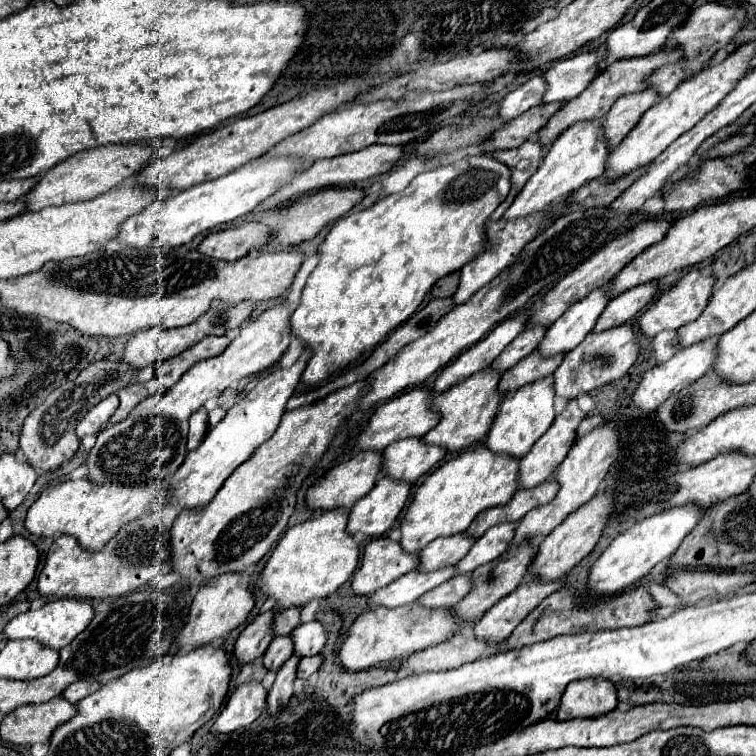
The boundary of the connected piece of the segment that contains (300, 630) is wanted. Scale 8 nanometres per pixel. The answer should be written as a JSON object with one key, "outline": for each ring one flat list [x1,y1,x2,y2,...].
{"outline":[[319,621,303,623,291,635,293,635,293,641,295,641,295,653,301,655,301,657,321,653,325,643,327,643,327,629]]}

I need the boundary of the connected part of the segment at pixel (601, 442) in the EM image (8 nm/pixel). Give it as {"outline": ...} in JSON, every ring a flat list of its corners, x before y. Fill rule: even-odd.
{"outline":[[613,421,603,423,595,429,591,429,587,435,583,435,567,453,565,461,559,465,555,479,559,481,559,493,555,495,553,501,549,501,547,505,541,505,537,509,531,509,517,525,515,531,515,539,511,541,511,545,517,545,529,537,545,537,549,531,553,531,569,513,573,513,577,507,581,507,583,503,587,503,597,489,601,487,601,481,605,479,609,467,613,461,617,461,619,457,619,433,617,433,617,425]]}

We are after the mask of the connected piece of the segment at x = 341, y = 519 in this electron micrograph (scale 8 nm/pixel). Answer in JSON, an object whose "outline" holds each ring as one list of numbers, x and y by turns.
{"outline":[[331,509,323,511,315,517,311,517,305,523,299,523,291,527,279,541,277,549,273,551,271,559,265,565,265,571,259,581,261,593,267,597,273,597,277,603,277,609,287,609,287,607,297,607,297,605,307,605,313,599,325,599,331,593,335,593,357,569,359,563,359,545,355,543,353,535,347,531,347,521,349,521,349,509]]}

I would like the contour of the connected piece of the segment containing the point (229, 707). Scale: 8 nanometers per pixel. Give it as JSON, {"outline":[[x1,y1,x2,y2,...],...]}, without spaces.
{"outline":[[249,681,239,685,229,703,219,713,217,721,213,723,213,733,231,733,241,727,251,725,267,705,267,687,257,681]]}

